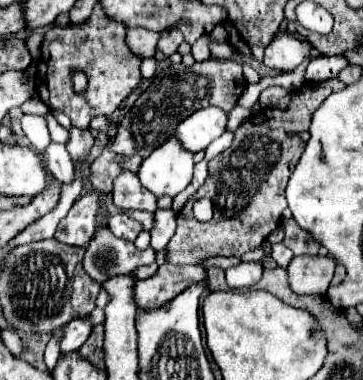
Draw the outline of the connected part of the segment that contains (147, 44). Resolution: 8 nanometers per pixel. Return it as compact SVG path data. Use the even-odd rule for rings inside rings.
M131 28L131 30L127 30L127 42L129 42L131 50L135 50L135 54L139 54L141 58L149 58L157 50L159 34L145 30L145 28Z

